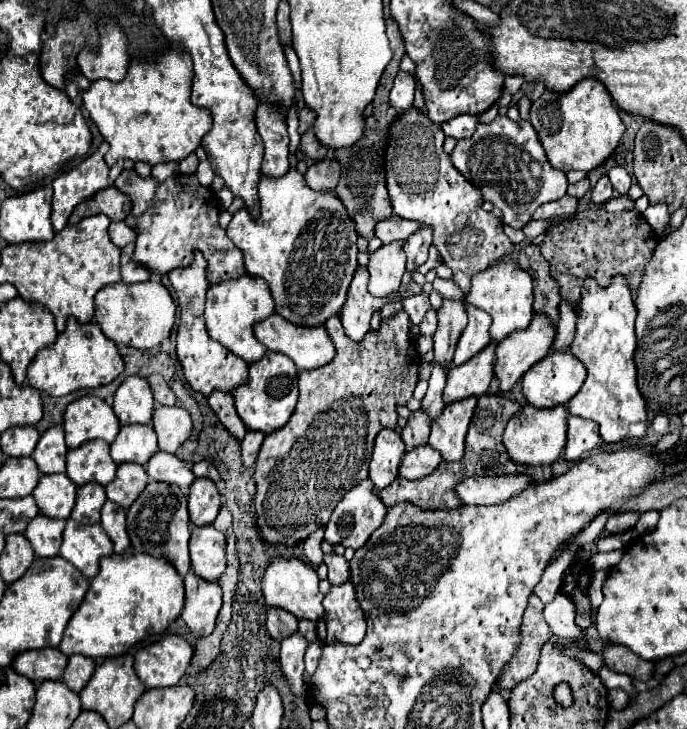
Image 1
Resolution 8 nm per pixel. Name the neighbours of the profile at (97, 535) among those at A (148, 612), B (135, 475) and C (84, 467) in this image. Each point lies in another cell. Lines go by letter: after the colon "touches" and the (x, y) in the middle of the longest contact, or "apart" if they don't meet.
A: touches (99, 564)
B: apart
C: apart

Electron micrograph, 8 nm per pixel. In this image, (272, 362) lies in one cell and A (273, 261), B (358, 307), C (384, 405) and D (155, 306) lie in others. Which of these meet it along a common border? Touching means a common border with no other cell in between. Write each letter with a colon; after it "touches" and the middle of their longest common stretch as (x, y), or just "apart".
A: apart
B: apart
C: touches (294, 407)
D: apart

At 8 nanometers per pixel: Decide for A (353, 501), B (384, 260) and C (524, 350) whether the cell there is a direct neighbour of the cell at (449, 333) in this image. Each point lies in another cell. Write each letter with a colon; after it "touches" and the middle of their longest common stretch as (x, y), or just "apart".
A: apart
B: apart
C: apart

